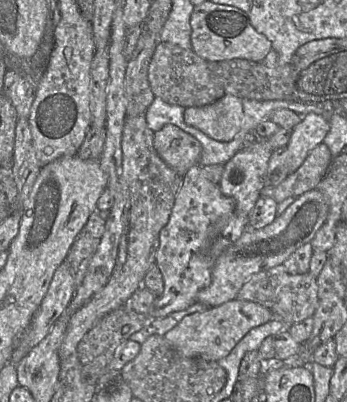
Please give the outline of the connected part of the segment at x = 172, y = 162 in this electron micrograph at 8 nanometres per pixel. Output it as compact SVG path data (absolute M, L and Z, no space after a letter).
M173 124L154 132L154 147L161 159L181 176L199 164L202 152L195 137Z

